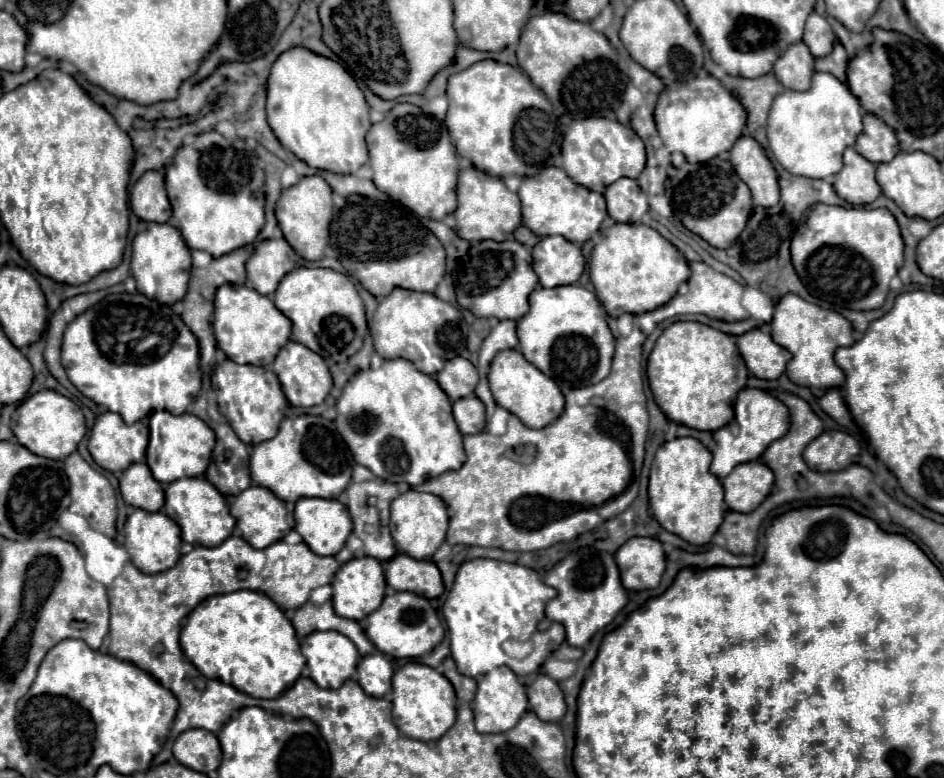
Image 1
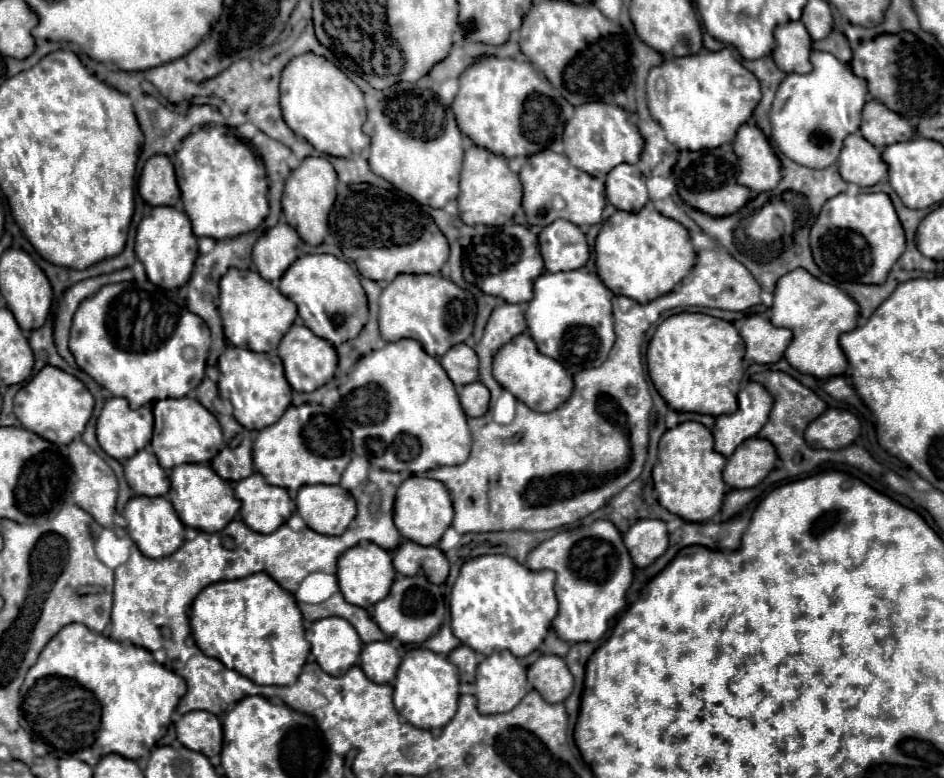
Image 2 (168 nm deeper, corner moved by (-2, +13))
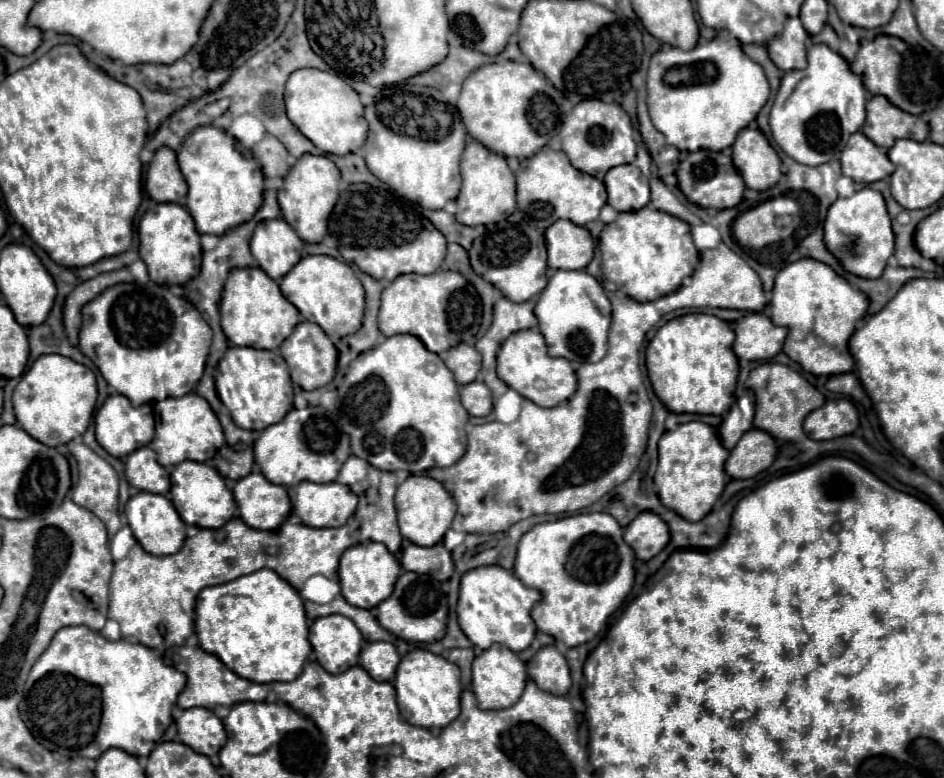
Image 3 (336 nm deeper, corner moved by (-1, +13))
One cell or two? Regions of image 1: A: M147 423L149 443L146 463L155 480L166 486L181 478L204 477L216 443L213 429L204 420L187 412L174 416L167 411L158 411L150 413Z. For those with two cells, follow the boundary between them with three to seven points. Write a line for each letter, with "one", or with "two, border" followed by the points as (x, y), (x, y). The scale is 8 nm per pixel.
A: one

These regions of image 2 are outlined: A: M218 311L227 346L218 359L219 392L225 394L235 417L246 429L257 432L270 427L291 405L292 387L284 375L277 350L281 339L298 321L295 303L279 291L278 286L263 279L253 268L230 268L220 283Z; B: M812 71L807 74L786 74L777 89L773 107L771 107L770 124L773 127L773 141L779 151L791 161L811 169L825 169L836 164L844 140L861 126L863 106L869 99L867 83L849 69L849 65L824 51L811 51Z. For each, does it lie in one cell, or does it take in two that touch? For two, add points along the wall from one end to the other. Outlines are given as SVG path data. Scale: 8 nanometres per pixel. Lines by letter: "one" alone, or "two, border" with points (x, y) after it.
A: two, border (227, 345), (240, 346), (258, 352), (276, 353)
B: one

